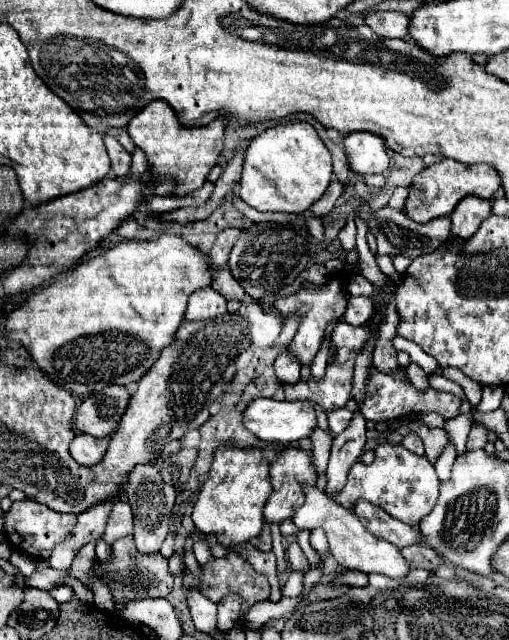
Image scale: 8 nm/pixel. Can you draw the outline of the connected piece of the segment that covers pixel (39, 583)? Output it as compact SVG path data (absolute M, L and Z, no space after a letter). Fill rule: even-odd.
M47 569L41 573L33 573L31 577L25 577L25 585L27 587L37 587L37 589L55 589L57 585L61 585L61 581L65 579L65 575L71 577L71 573L67 571L55 571L55 569Z

